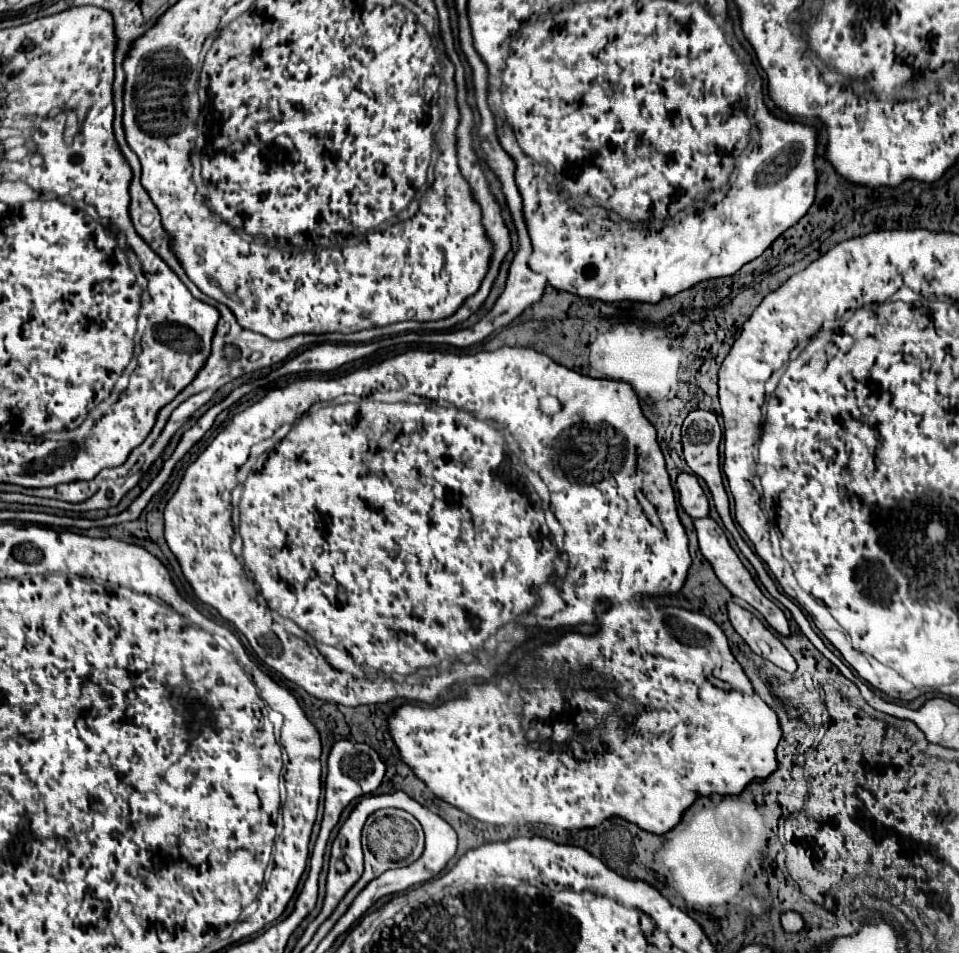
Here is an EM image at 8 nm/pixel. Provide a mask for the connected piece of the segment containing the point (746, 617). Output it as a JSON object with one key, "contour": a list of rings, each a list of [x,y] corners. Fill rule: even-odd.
{"contour":[[[727,602],[727,616],[735,632],[749,644],[749,648],[755,654],[773,662],[785,672],[797,670],[795,658],[787,652],[787,648],[779,642],[779,638],[761,620],[757,620],[749,610],[737,606],[735,602]]]}

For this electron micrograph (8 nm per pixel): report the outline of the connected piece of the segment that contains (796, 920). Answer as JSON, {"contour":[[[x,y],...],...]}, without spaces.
{"contour":[[[785,912],[781,916],[781,926],[785,932],[799,932],[801,915],[797,912]]]}

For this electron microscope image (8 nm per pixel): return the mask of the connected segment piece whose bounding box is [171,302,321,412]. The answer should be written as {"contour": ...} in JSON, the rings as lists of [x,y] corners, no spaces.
{"contour":[[[215,302],[213,306],[221,312],[221,320],[219,320],[217,334],[215,334],[215,340],[213,340],[211,356],[209,356],[209,360],[207,360],[203,372],[199,372],[197,380],[191,382],[189,388],[183,390],[183,392],[171,402],[171,412],[173,412],[181,402],[185,402],[187,398],[191,398],[193,394],[199,394],[201,390],[205,390],[205,388],[209,388],[209,386],[219,386],[219,384],[223,384],[229,376],[231,376],[231,380],[233,380],[233,378],[239,378],[241,374],[249,374],[249,372],[255,372],[255,370],[259,370],[259,368],[265,368],[265,366],[283,362],[285,358],[289,358],[289,356],[293,354],[293,350],[299,350],[301,346],[309,346],[309,344],[321,342],[321,336],[311,336],[311,334],[299,334],[299,336],[287,338],[287,340],[283,340],[283,342],[271,342],[271,340],[267,340],[265,336],[259,336],[257,332],[243,330],[243,328],[237,324],[233,312],[231,312],[227,306],[223,306],[223,304],[219,304],[219,302]]]}

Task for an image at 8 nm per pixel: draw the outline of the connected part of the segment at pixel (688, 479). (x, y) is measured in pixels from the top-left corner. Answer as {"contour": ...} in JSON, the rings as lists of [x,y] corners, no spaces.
{"contour":[[[679,474],[675,480],[675,488],[679,492],[681,508],[693,518],[705,518],[709,514],[709,502],[693,474]]]}

